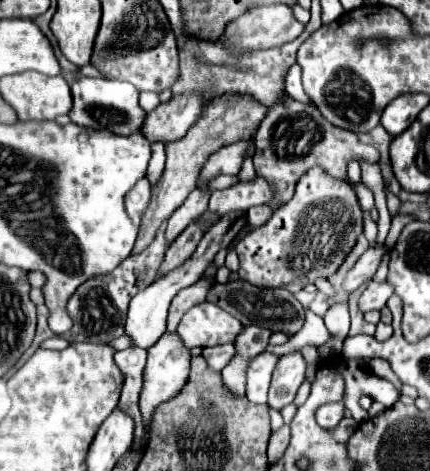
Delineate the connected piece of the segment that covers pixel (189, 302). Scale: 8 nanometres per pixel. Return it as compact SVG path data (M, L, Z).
M201 278L199 282L195 282L189 288L183 288L171 302L169 308L169 320L167 320L167 332L175 332L179 326L179 320L183 318L183 312L187 312L189 308L193 308L195 304L201 304L207 300L207 294L211 290L211 286L215 284L215 278Z

